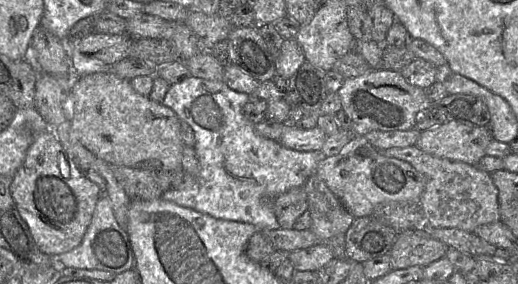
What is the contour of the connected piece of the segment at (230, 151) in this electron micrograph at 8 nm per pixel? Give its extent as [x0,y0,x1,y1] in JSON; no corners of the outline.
[160,76,324,231]

